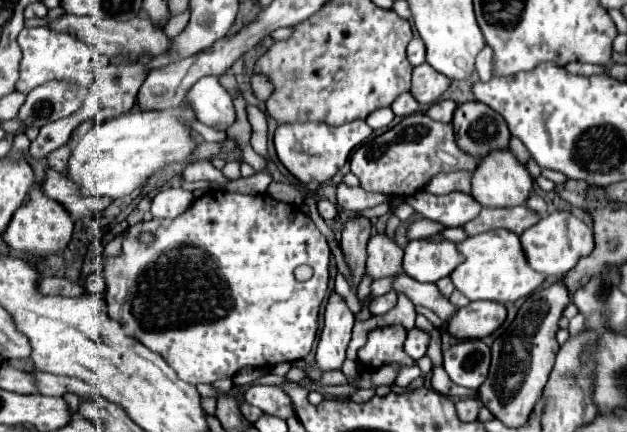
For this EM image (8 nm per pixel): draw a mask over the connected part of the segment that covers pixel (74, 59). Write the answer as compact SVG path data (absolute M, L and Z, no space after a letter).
M44 26L24 28L18 34L18 46L22 50L22 62L20 62L20 78L16 82L16 90L22 94L28 94L30 90L34 90L34 86L42 86L44 82L50 80L66 80L86 88L94 80L96 60L100 66L106 62L106 56L102 52L96 52L94 48L82 44L78 38L70 34L52 32Z

